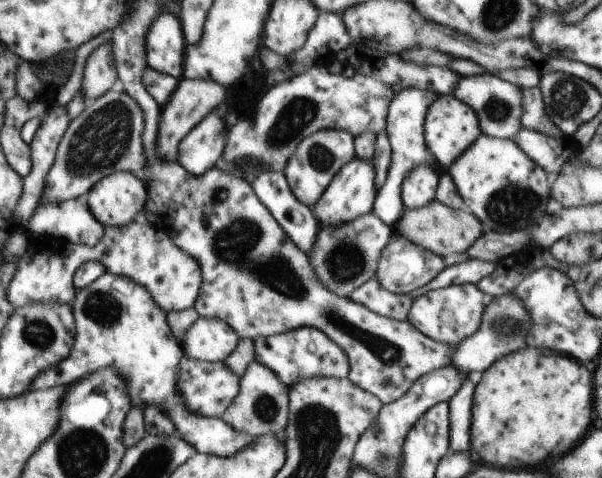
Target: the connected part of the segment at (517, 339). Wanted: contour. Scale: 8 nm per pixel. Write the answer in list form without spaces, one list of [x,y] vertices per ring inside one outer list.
[[[507,292],[503,296],[494,299],[491,298],[486,303],[479,330],[457,345],[451,364],[459,372],[467,374],[473,384],[477,384],[481,380],[483,372],[491,364],[495,364],[496,360],[508,354],[513,354],[517,350],[529,348],[529,344],[525,342],[525,338],[527,338],[527,333],[531,330],[531,327],[531,314],[523,308],[523,304],[511,292]]]

